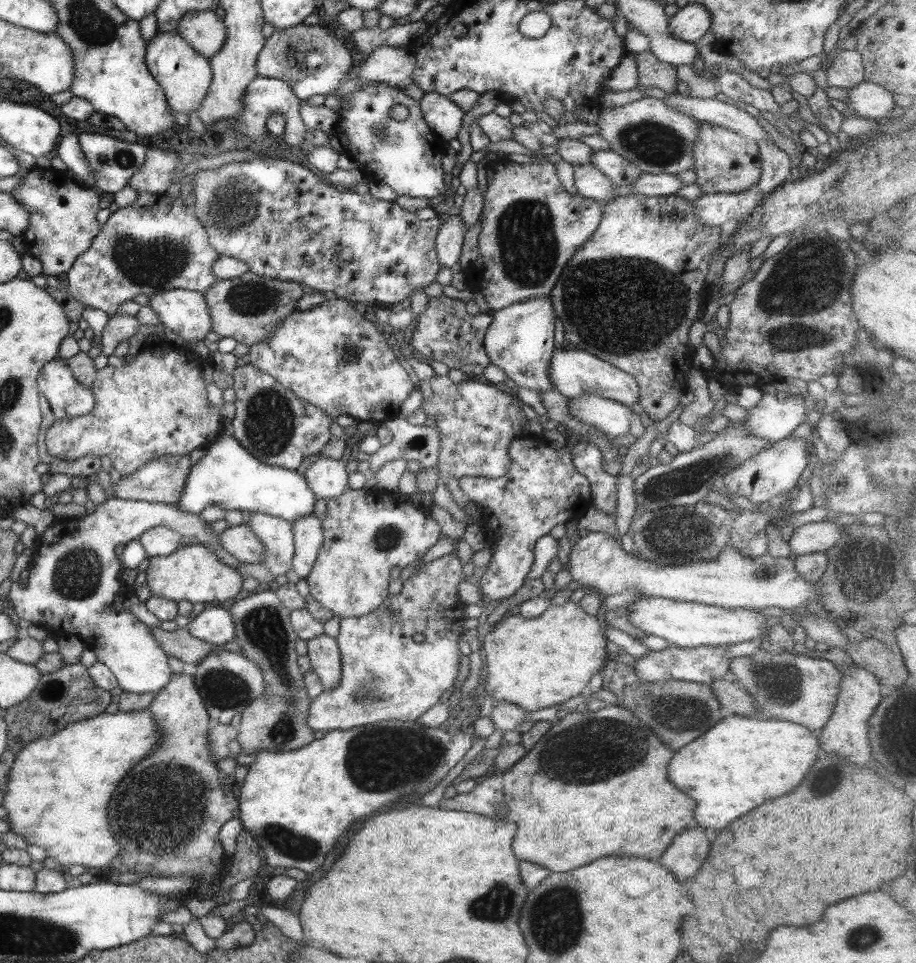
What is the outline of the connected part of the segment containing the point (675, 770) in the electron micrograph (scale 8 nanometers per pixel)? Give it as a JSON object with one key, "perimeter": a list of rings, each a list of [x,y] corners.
{"perimeter":[[[733,715],[722,718],[703,735],[678,748],[667,765],[667,778],[693,800],[695,810],[692,825],[671,840],[659,864],[671,870],[679,882],[691,878],[709,852],[707,840],[713,840],[715,832],[733,818],[795,788],[813,764],[817,744],[816,734],[800,724]]]}

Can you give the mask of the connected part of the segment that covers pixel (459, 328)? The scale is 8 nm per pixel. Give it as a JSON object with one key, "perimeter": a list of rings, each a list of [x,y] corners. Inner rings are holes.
{"perimeter":[[[447,296],[429,297],[427,307],[417,315],[415,330],[411,332],[409,349],[415,349],[421,356],[431,358],[435,362],[445,364],[449,369],[461,370],[466,378],[482,374],[489,366],[489,359],[483,349],[483,338],[492,315],[479,313],[469,315],[465,312],[465,304]]]}

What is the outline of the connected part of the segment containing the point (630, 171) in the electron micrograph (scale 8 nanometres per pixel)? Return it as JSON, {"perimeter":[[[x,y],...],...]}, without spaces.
{"perimeter":[[[611,149],[592,151],[590,163],[601,174],[604,174],[607,180],[619,186],[629,184],[641,173],[634,164],[627,162],[622,156],[615,154]]]}

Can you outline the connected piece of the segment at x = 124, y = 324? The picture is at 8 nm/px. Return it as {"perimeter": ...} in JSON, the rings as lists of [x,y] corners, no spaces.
{"perimeter":[[[118,312],[108,318],[101,332],[100,353],[104,357],[110,356],[117,344],[125,344],[137,333],[140,325],[135,317],[127,314],[120,315]]]}

